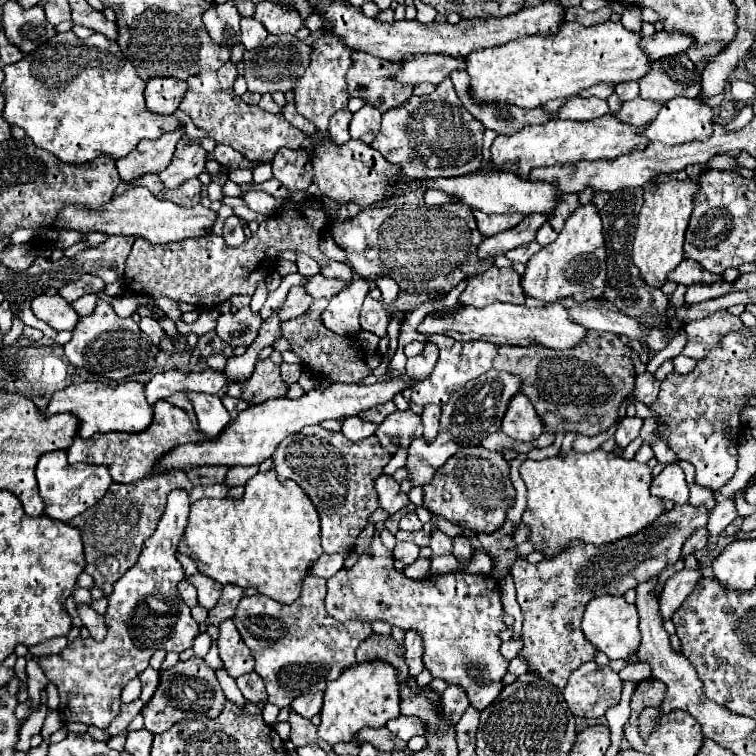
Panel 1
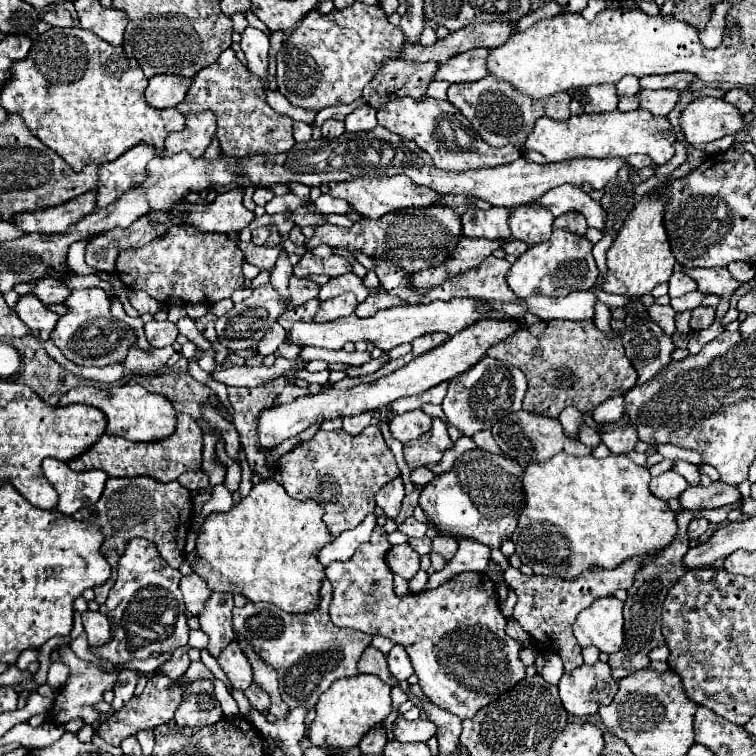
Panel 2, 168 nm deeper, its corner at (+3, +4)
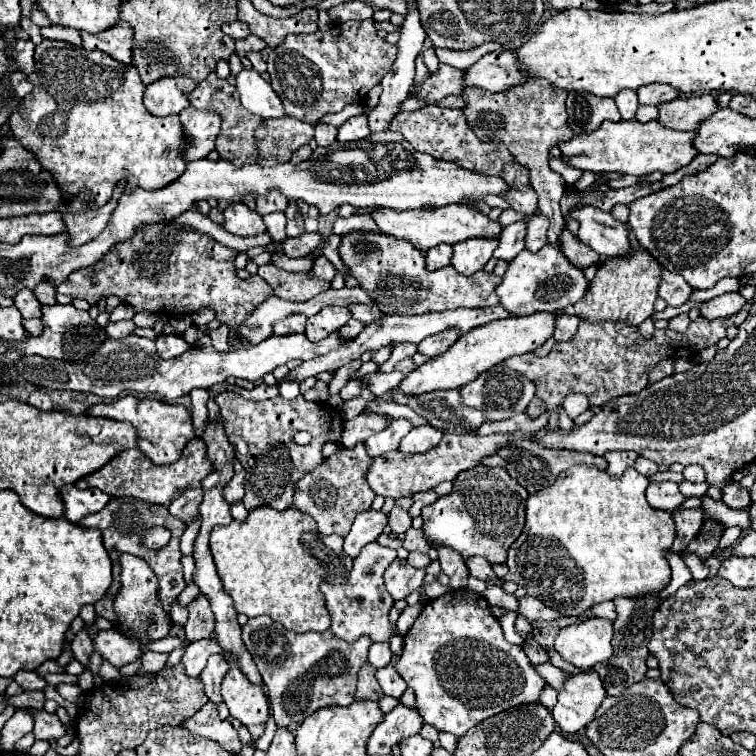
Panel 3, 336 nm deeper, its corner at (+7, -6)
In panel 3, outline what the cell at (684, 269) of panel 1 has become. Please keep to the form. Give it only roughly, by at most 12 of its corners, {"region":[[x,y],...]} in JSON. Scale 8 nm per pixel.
{"region":[[725,293],[703,301],[699,311],[705,319],[735,315],[745,299]]}

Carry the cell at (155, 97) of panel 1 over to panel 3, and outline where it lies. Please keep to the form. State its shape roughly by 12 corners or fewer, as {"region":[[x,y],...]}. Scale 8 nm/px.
{"region":[[165,77],[145,89],[145,107],[155,117],[189,107],[195,83]]}

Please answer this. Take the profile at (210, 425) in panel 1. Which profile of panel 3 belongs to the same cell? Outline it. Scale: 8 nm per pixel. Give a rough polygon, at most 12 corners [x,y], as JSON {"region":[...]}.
{"region":[[235,459],[235,475],[225,487],[227,503],[243,499],[245,469]]}

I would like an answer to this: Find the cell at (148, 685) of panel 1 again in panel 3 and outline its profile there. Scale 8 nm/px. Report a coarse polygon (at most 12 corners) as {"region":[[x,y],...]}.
{"region":[[199,639],[185,649],[185,673],[199,677],[209,655],[223,653],[215,641]]}

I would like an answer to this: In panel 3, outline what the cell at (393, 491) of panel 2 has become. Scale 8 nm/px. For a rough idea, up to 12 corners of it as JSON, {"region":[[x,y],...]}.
{"region":[[411,497],[395,501],[389,525],[395,535],[411,527]]}

